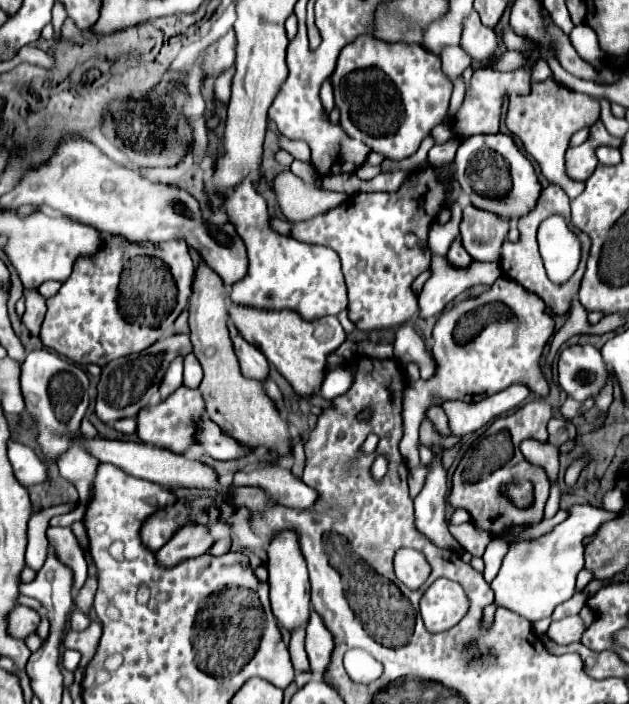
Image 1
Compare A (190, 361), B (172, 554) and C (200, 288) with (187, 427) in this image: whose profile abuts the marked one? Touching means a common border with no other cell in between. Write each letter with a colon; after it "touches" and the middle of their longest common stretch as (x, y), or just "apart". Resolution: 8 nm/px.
A: touches (189, 386)
B: apart
C: touches (203, 401)

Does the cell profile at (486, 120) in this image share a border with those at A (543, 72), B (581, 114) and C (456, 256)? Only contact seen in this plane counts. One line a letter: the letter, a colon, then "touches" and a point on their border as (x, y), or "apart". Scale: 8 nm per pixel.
A: touches (530, 73)
B: touches (522, 95)
C: apart

